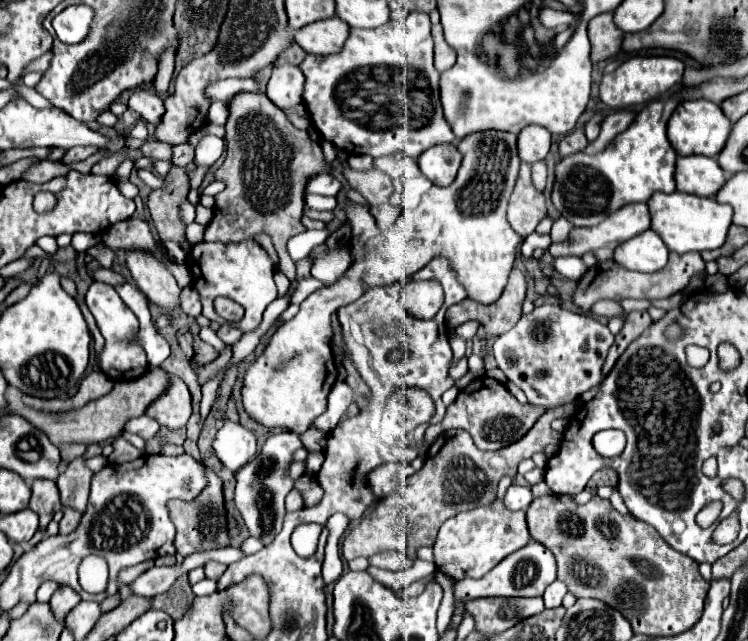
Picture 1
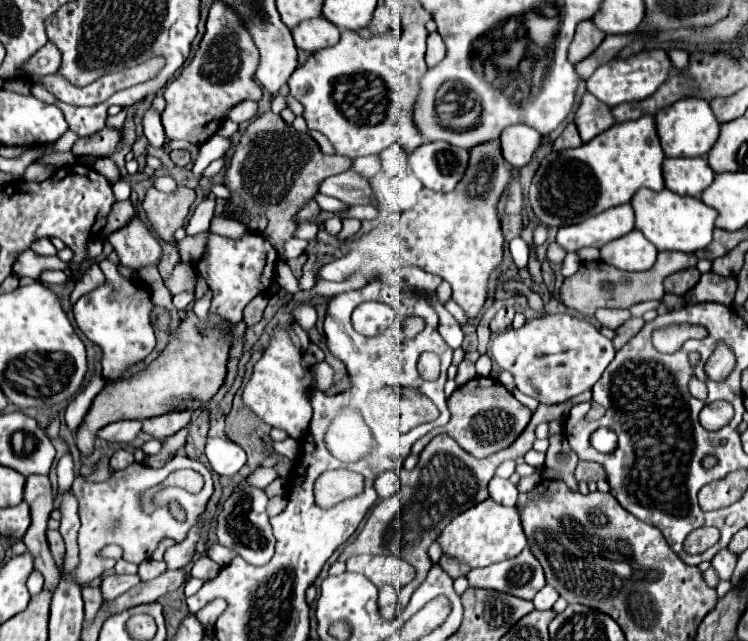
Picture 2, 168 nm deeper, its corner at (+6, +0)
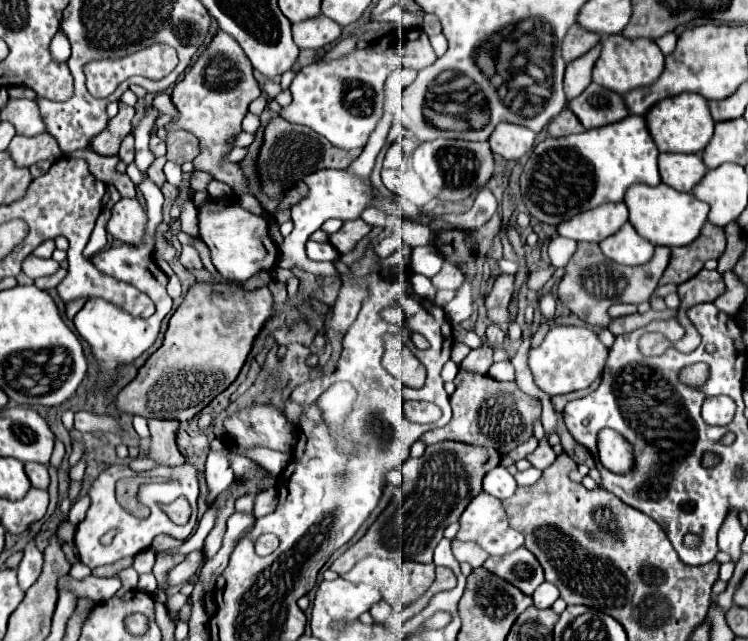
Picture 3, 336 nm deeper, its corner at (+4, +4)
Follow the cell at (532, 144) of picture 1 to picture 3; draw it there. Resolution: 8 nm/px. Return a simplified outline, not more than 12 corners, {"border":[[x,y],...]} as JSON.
{"border":[[502,122],[490,148],[506,160],[520,160],[534,148],[536,132]]}

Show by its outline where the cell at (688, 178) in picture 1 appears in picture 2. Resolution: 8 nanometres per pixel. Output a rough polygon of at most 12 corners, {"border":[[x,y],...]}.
{"border":[[664,158],[664,186],[698,198],[714,180],[706,158]]}

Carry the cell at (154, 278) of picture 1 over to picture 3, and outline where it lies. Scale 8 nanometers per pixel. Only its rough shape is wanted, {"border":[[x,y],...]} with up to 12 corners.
{"border":[[122,198],[112,208],[108,234],[132,246],[146,236],[146,210]]}

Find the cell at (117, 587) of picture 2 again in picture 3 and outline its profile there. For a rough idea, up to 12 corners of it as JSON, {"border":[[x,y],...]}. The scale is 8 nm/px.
{"border":[[88,576],[86,580],[60,578],[80,596],[92,598],[96,604],[106,602],[118,592],[120,578]]}

